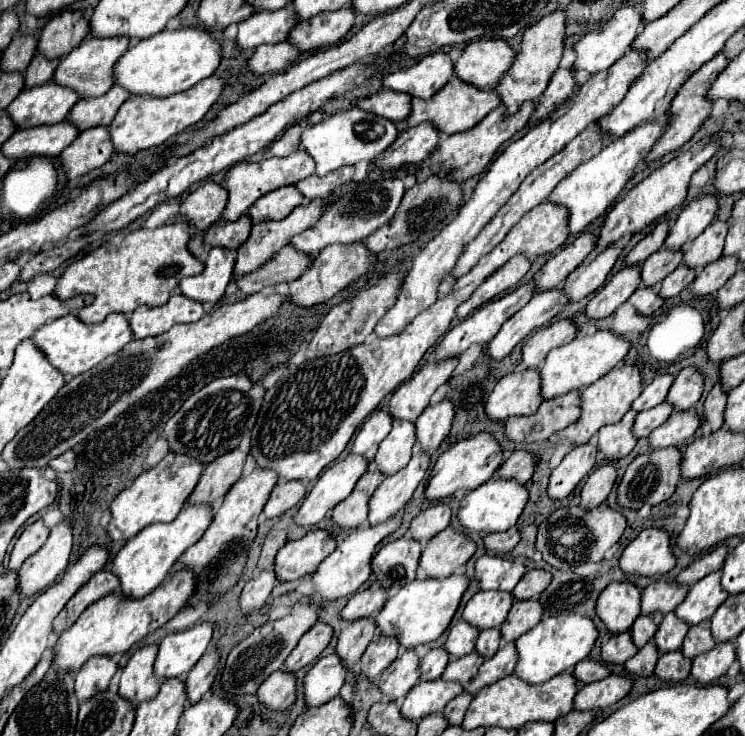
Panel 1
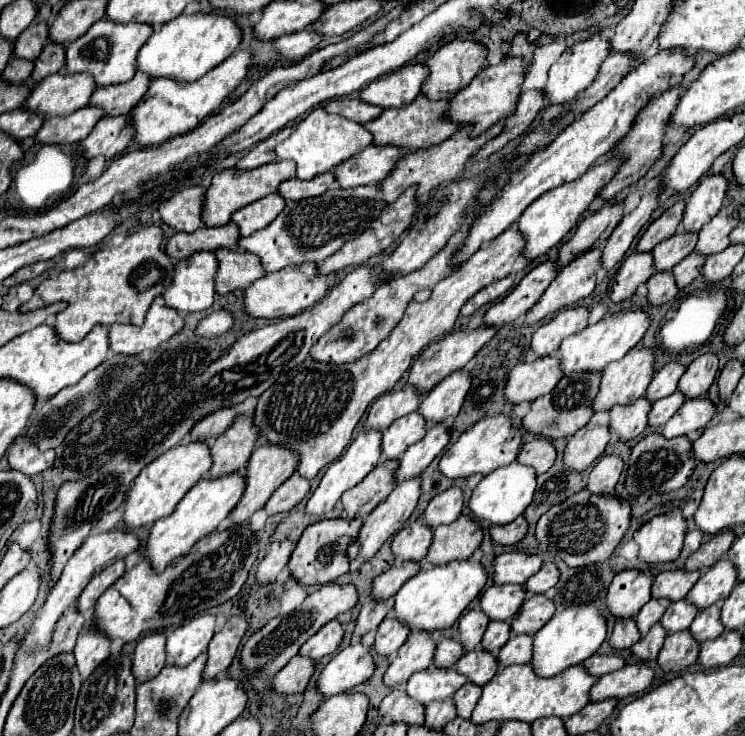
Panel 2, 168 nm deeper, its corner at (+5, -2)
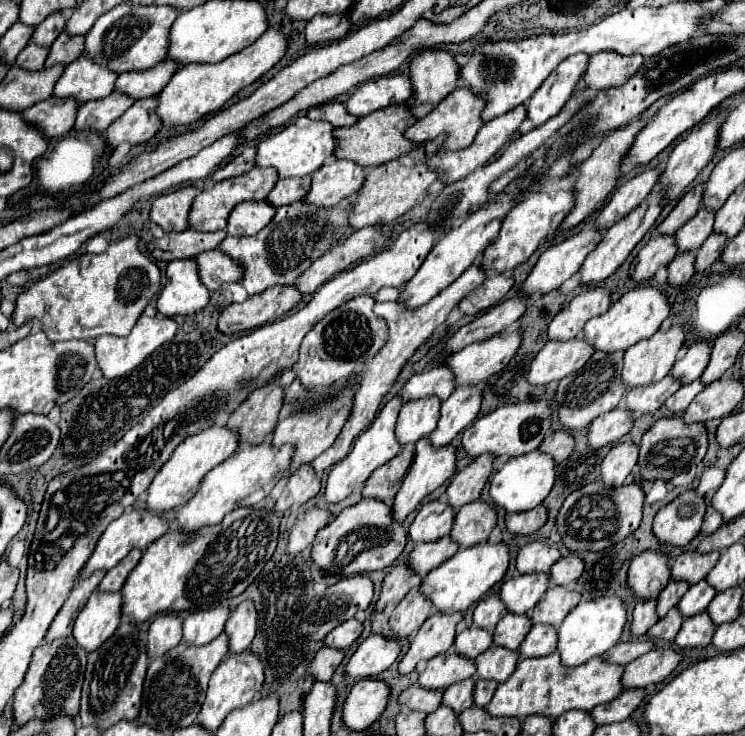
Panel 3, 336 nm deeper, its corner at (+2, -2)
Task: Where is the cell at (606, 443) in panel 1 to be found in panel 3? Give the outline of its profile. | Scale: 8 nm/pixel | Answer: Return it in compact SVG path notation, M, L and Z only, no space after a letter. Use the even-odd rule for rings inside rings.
M666 375L664 379L660 379L656 383L648 383L648 385L630 389L626 395L626 407L630 411L634 411L636 415L654 413L680 387L682 387L680 381L676 381L672 375Z

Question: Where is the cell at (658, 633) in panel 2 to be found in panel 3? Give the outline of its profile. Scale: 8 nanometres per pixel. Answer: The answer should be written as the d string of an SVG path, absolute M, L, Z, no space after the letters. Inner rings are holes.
M672 607L670 613L666 617L662 617L656 625L652 625L646 635L654 641L674 641L676 633L680 631L682 621L684 621L684 615L680 613L680 609Z

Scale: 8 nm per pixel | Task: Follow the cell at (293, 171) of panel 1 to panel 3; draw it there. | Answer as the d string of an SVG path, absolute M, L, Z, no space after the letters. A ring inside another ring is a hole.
M254 167L248 173L244 173L242 177L218 181L208 191L202 191L202 193L196 195L196 199L192 203L192 209L190 209L190 215L188 215L188 225L194 231L204 231L204 233L226 229L226 221L228 221L228 215L234 209L234 205L238 205L242 201L260 201L260 199L266 199L266 195L274 189L276 181L278 181L278 175L274 175L274 171L270 171L270 169L262 171L258 167Z

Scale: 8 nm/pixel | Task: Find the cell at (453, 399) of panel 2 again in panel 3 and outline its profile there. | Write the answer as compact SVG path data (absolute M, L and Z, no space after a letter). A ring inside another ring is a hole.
M514 327L510 333L498 333L490 339L466 345L462 351L450 355L446 363L454 371L458 385L482 383L508 365L520 343L522 331L520 327Z

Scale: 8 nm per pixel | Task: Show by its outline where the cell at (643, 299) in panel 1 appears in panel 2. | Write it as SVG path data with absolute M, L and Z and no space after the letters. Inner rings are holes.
M671 273L653 275L653 277L647 281L647 299L649 299L649 305L653 305L653 307L665 305L665 303L671 301L677 293L679 293L679 289L675 287L675 281L671 279Z

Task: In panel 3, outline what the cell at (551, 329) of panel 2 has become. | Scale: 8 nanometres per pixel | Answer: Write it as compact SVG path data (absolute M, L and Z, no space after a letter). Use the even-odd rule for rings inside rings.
M594 287L576 295L550 323L548 337L558 341L568 341L580 335L586 321L608 311L610 291L604 287Z

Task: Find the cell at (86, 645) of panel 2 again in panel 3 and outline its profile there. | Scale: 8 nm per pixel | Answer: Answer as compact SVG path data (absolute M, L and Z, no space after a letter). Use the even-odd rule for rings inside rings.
M92 591L88 603L80 611L74 623L74 639L86 649L94 651L100 643L110 639L120 625L122 617L122 593Z

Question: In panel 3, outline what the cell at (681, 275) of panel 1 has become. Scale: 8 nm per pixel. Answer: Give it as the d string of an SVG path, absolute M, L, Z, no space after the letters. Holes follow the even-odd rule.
M712 233L712 235L704 241L704 245L698 249L698 253L696 253L696 271L708 269L708 267L722 255L726 243L728 243L728 237L726 237L726 235Z

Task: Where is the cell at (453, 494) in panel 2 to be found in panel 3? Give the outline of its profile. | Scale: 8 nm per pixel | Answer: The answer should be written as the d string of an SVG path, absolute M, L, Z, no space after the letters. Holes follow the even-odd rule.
M480 455L476 459L472 459L472 463L468 467L464 467L462 471L458 471L448 489L448 501L452 503L454 509L460 509L462 505L476 501L488 481L488 477L492 475L492 463L494 463L494 455Z

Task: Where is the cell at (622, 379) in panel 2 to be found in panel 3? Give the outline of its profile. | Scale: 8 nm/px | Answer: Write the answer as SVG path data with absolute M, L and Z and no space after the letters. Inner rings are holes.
M672 325L668 331L658 331L654 337L630 347L624 357L622 379L626 379L630 387L664 379L676 361L684 335L684 325Z

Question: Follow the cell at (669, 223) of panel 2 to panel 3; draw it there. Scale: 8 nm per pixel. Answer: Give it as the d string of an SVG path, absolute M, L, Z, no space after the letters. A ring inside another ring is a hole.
M696 185L692 187L680 201L678 205L670 211L670 215L658 225L658 233L660 235L674 235L688 219L692 219L702 203L702 195L704 195L704 185Z

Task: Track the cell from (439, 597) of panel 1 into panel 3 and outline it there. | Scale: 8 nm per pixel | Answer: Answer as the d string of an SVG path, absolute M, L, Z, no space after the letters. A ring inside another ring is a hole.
M478 543L468 549L460 549L454 557L438 565L434 571L426 575L420 589L428 595L434 607L442 613L466 611L470 605L480 601L502 577L506 575L510 565L510 551L506 543Z

